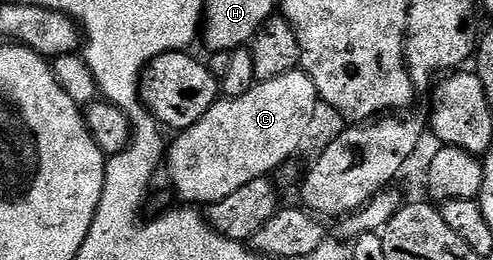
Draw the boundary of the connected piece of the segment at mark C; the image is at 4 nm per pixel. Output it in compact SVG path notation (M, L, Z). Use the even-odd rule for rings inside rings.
M297 67L290 70L286 75L278 75L278 79L273 81L262 81L256 83L250 91L241 97L229 97L227 99L217 100L214 107L210 107L210 111L206 111L206 115L202 115L202 119L198 119L198 123L194 123L190 128L183 130L179 134L180 137L176 142L171 142L170 148L166 153L166 170L172 176L172 185L176 188L176 193L181 197L181 202L191 203L196 207L207 207L218 203L218 199L226 199L226 195L234 195L234 191L239 191L240 188L246 187L246 183L254 183L254 179L259 177L268 177L275 174L285 163L291 162L292 157L300 149L300 144L304 141L304 136L308 133L308 128L312 125L312 120L316 117L316 105L318 106L318 98L314 83L308 77L303 69Z

